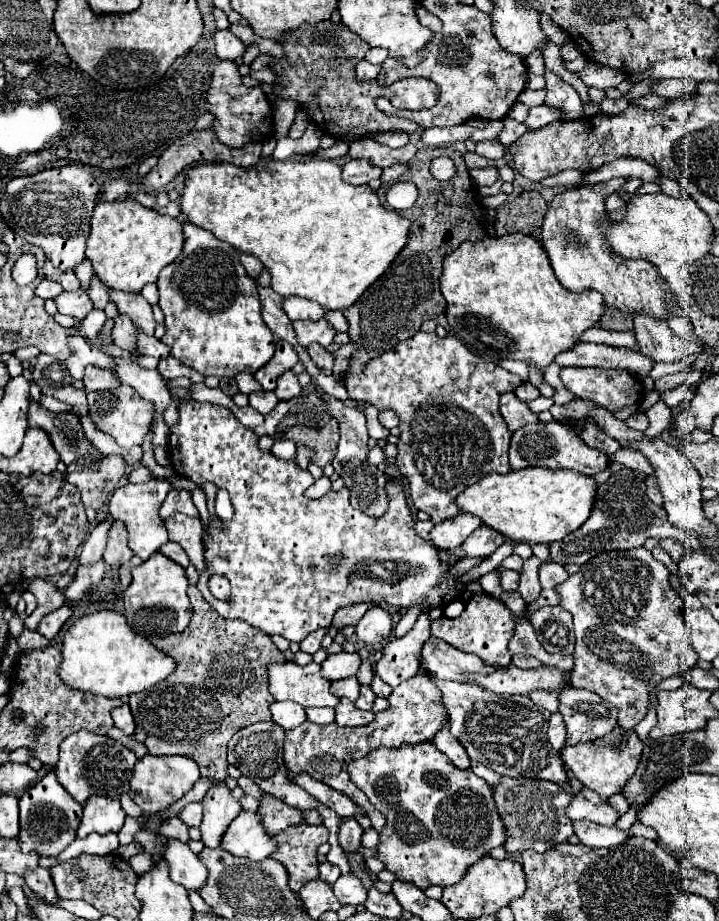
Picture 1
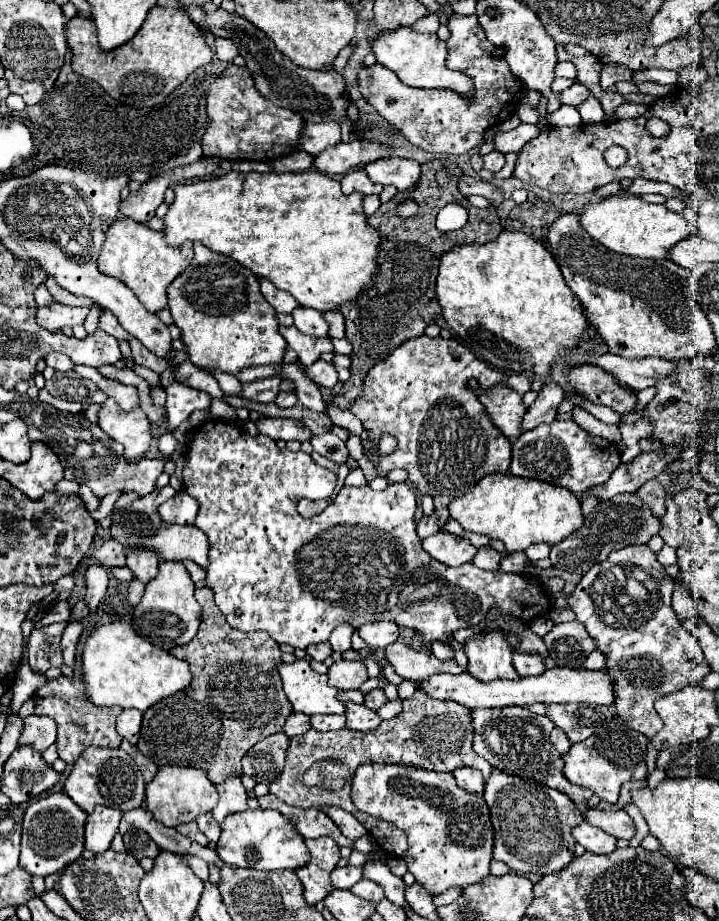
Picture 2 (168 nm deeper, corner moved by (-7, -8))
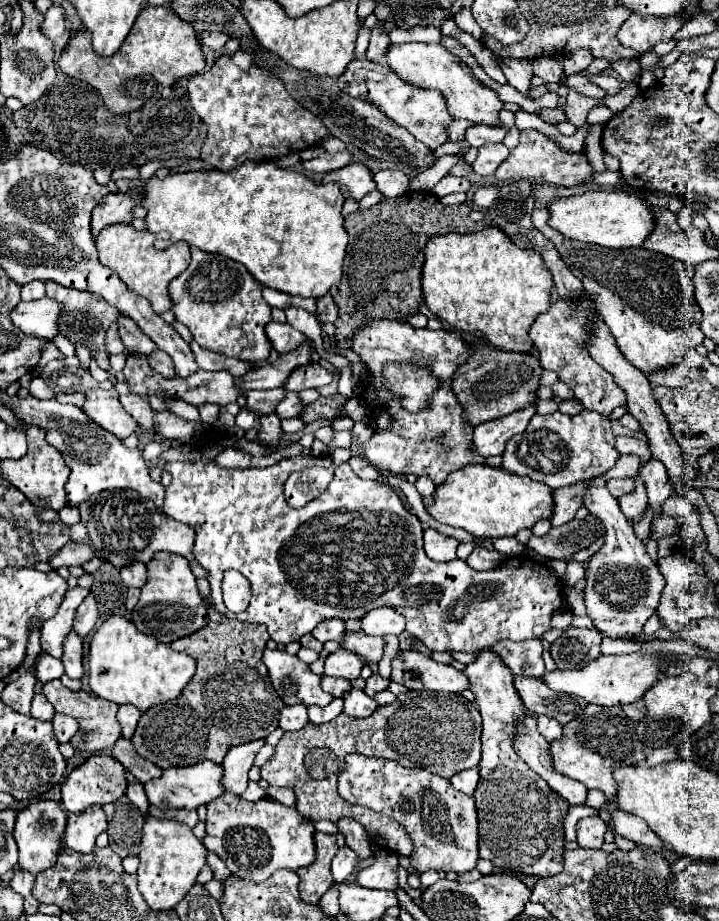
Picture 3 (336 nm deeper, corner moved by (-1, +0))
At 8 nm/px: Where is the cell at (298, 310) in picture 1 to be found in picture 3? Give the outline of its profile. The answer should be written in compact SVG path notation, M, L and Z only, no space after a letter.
M287 307L285 309L287 313L287 323L291 327L295 327L297 331L301 331L305 337L313 339L315 341L315 347L321 355L327 355L325 349L323 349L323 339L321 339L321 325L317 321L315 315L311 315L309 311L305 309L299 309L299 307Z

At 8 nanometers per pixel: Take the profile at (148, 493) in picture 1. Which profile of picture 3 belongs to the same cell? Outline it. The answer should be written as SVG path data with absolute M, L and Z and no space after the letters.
M133 563L129 567L123 567L121 579L127 587L143 587L147 583L147 567L143 563Z

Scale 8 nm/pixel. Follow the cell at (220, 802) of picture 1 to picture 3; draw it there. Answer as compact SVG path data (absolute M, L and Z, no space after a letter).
M263 739L259 741L251 741L251 743L245 743L245 745L237 745L237 747L231 747L223 759L223 785L227 791L235 793L235 795L241 795L245 789L247 789L247 773L249 769L253 767L253 761L255 761L255 755L257 751L265 745Z

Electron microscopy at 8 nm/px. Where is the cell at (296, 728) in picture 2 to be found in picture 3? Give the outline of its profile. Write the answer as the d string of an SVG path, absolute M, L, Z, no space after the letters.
M291 705L291 707L285 707L285 709L281 711L279 727L281 727L283 731L299 731L299 729L303 729L307 723L309 723L307 707L303 707L303 705Z

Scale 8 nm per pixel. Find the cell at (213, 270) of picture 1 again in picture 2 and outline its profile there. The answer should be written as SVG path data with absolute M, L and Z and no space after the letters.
M195 243L193 263L169 285L167 299L195 367L237 375L245 367L283 363L287 343L279 333L275 309L263 299L257 275L235 259Z

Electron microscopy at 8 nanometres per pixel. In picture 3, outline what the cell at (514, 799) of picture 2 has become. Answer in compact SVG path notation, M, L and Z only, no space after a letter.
M481 651L463 673L469 679L469 691L475 695L483 717L481 779L473 795L479 815L479 857L489 859L497 869L509 873L535 877L557 875L563 871L563 819L569 805L523 763L513 747L517 725L525 715L525 707L513 687L513 675L501 663L499 655L491 651Z

